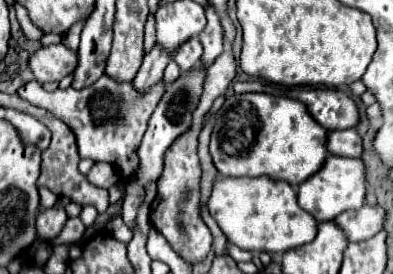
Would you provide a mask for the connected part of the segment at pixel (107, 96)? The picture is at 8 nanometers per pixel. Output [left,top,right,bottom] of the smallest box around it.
[18,74,164,182]

